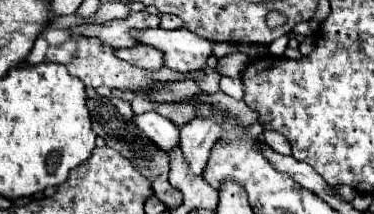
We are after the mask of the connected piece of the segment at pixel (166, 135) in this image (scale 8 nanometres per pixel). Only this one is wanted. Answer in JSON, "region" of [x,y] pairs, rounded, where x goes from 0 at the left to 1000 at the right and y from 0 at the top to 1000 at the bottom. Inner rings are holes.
{"region":[[[401,514],[374,542],[358,542],[358,579],[380,607],[380,645],[412,664],[428,701],[455,710],[476,673],[476,598],[422,523]]]}

